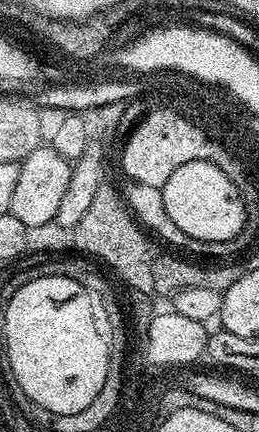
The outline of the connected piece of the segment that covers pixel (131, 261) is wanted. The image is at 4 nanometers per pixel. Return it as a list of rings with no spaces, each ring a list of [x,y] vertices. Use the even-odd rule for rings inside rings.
[[[102,186],[97,190],[89,210],[86,210],[73,229],[73,244],[80,248],[79,252],[84,257],[96,256],[101,263],[108,264],[128,284],[128,289],[141,291],[152,298],[166,295],[165,291],[158,287],[158,281],[155,281],[155,272],[159,259],[169,254],[168,249],[152,239],[143,225],[132,216],[120,189],[118,192],[115,188]]]

